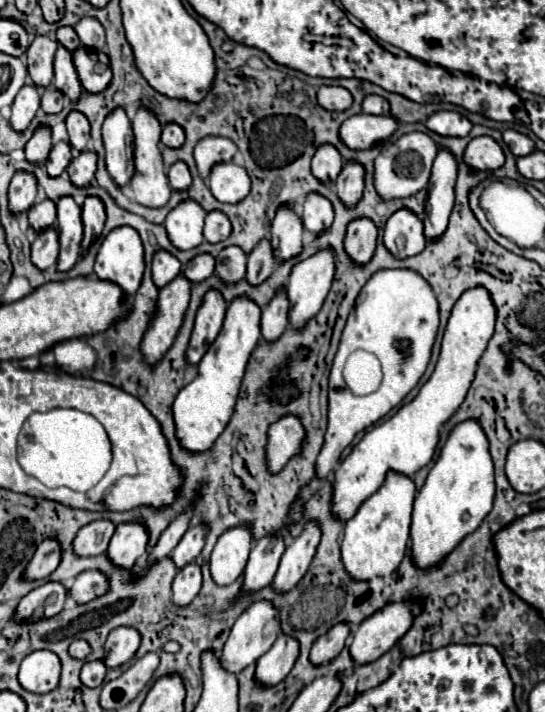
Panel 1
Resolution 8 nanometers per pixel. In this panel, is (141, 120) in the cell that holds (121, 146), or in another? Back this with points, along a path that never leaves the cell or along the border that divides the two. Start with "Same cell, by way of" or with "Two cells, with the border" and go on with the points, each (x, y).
Two cells, with the border (130, 114), (131, 125), (133, 128), (133, 138)

